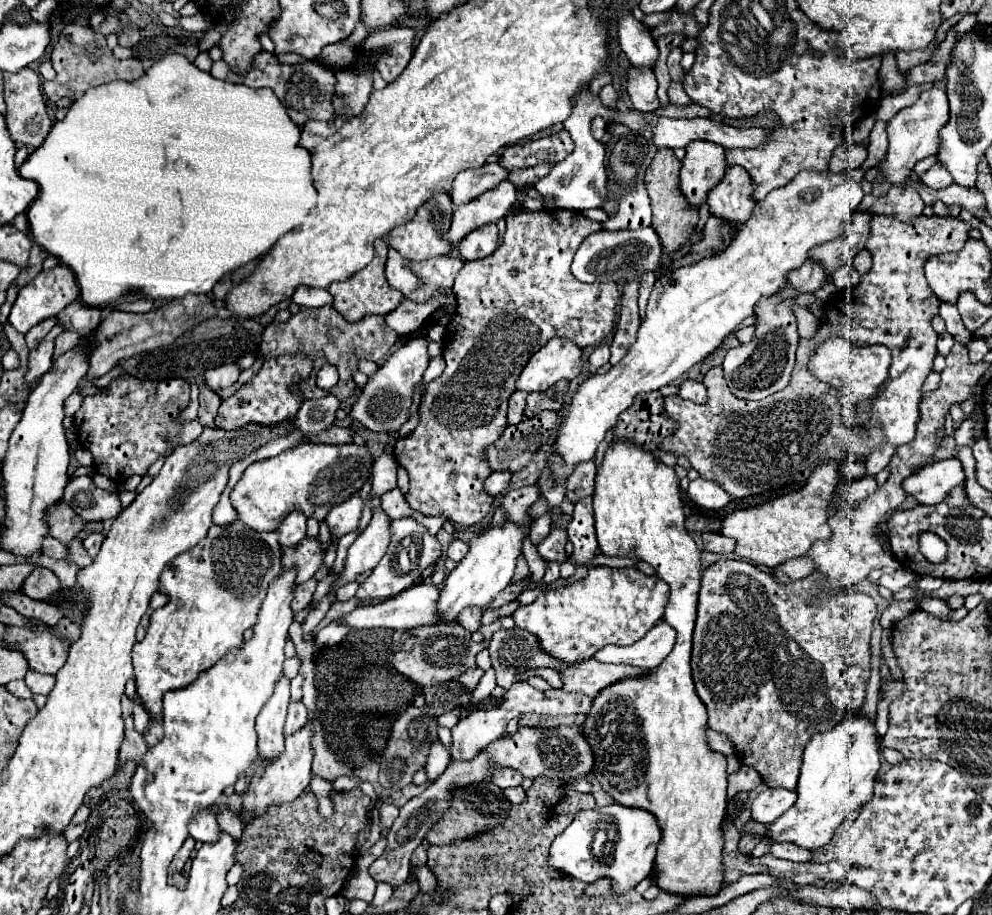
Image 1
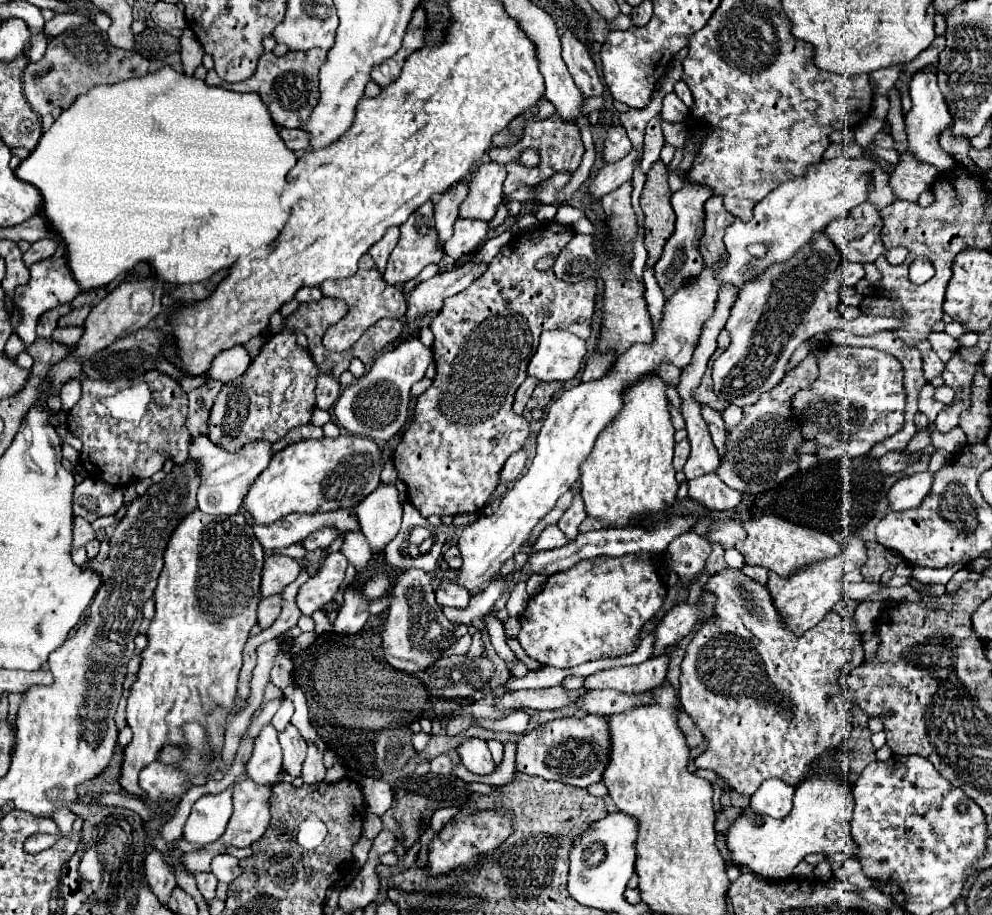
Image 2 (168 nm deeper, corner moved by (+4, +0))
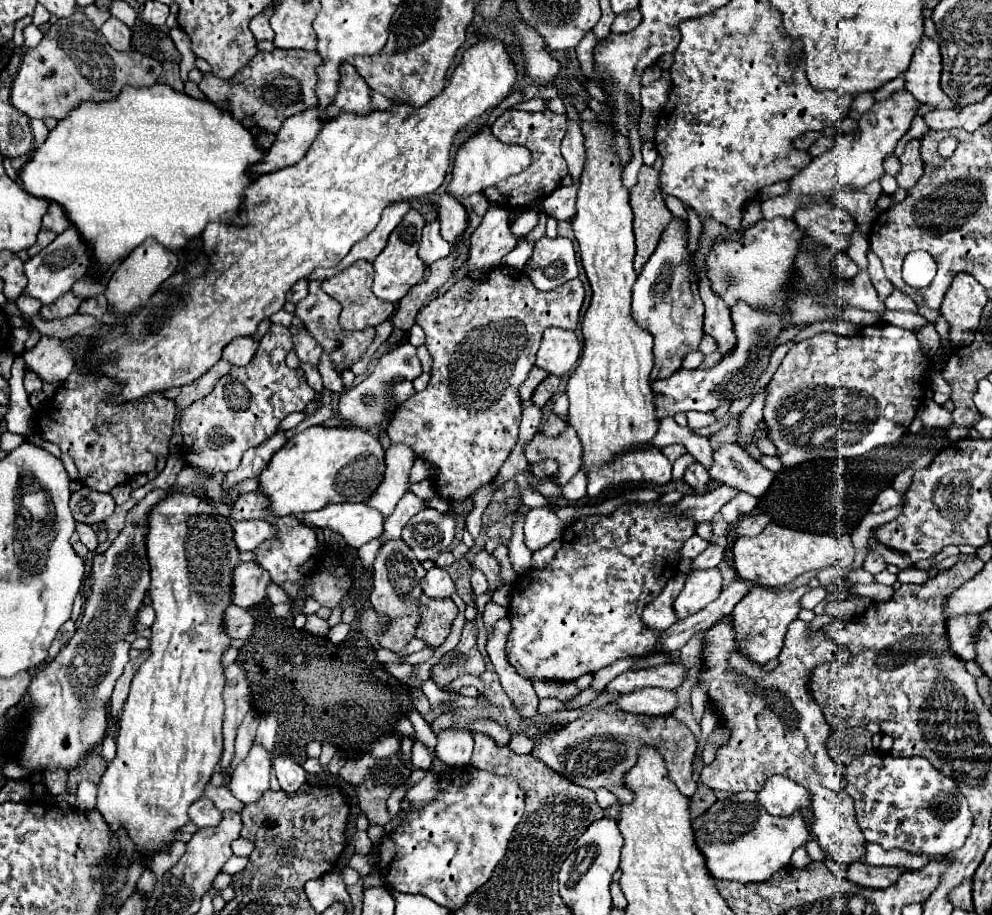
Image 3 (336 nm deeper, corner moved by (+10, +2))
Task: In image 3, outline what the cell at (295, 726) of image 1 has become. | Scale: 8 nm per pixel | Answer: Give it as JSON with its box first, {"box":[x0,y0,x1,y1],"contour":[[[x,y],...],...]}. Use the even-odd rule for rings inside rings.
{"box":[274,753,306,795],"contour":[[[286,753],[274,759],[274,771],[280,781],[280,789],[286,795],[296,795],[296,791],[306,783],[306,771]]]}

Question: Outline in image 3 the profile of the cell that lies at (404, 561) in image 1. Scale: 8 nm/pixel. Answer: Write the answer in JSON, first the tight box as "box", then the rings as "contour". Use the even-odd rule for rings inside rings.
{"box":[402,507,454,561],"contour":[[[426,507],[408,521],[402,529],[402,539],[410,545],[418,561],[434,561],[454,541],[454,527],[454,515]]]}

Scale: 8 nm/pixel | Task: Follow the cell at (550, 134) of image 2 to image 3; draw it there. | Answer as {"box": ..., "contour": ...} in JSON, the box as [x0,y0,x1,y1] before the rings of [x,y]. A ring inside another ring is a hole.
{"box":[484,110,568,209],"contour":[[[550,110],[538,111],[538,113],[504,111],[492,125],[494,137],[498,141],[502,141],[502,143],[528,147],[528,151],[532,151],[532,163],[520,175],[508,177],[508,179],[500,181],[496,187],[488,187],[488,191],[484,191],[486,199],[490,203],[500,203],[500,205],[520,209],[520,207],[526,207],[532,201],[548,197],[568,173],[566,171],[566,161],[564,161],[564,157],[560,153],[560,143],[562,143],[566,131],[568,131],[566,113],[558,115],[558,113],[552,113]]]}

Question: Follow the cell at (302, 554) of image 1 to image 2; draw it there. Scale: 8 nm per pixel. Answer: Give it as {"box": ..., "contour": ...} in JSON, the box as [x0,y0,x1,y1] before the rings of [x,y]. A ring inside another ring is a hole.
{"box":[262,555,302,597],"contour":[[[270,555],[266,557],[264,563],[264,571],[262,571],[262,597],[270,597],[276,593],[282,593],[286,585],[290,585],[298,573],[300,573],[302,565],[286,555]]]}

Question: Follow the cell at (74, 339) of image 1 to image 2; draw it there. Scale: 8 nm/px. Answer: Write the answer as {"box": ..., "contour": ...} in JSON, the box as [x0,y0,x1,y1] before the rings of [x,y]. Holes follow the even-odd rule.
{"box":[52,327,82,347],"contour":[[[66,327],[66,329],[56,329],[52,333],[54,341],[62,341],[62,345],[66,345],[66,347],[76,345],[80,335],[82,335],[82,327]]]}

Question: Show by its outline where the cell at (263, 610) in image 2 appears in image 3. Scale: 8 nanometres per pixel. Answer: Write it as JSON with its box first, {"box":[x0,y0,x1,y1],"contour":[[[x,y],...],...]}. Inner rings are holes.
{"box":[224,605,254,639],"contour":[[[228,605],[224,609],[224,627],[228,627],[228,635],[232,639],[246,639],[254,629],[252,609]]]}

